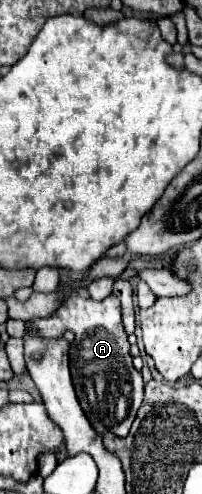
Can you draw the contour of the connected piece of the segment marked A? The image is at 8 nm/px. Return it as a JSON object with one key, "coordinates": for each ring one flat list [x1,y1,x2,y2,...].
{"coordinates":[[84,288,72,292,52,316,26,322,26,328,34,328,38,336,46,338,60,336,64,330,74,332,74,340,70,342,70,372,80,406,98,434,110,430,116,436,124,438,130,432,136,410,142,404,144,382,140,372,132,366,132,356,128,354,130,344,128,334,122,326,120,300,110,294,108,298,96,302]]}

